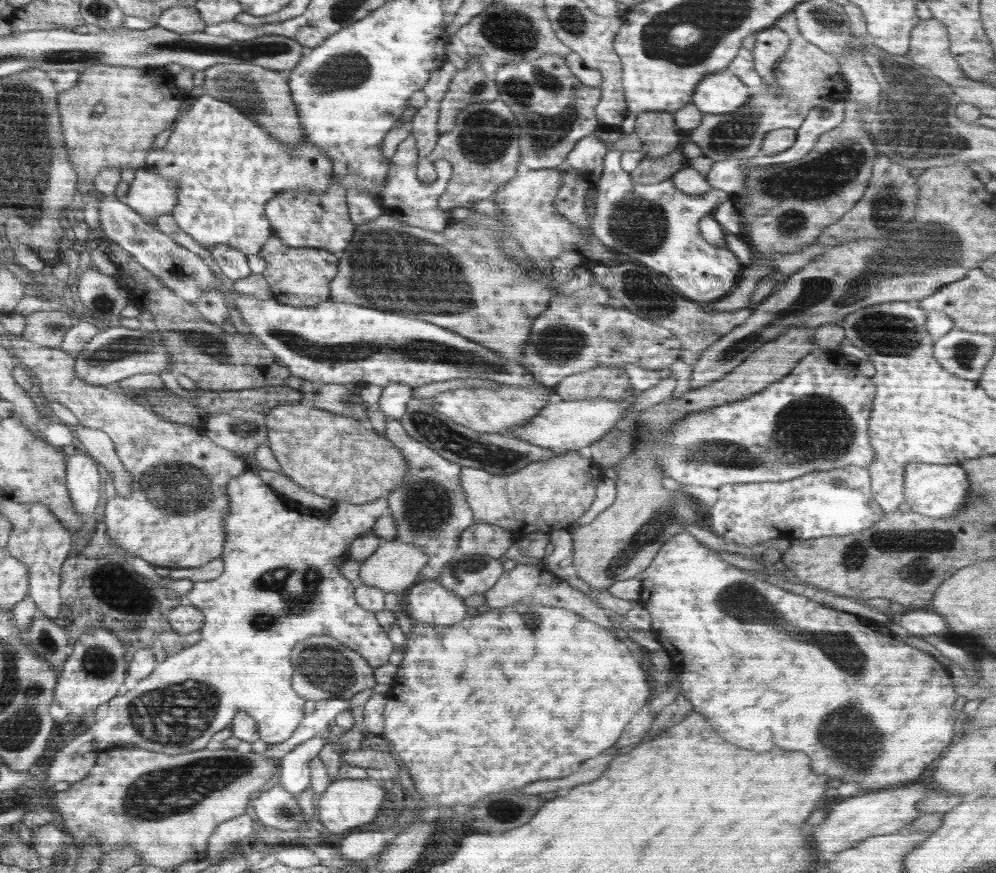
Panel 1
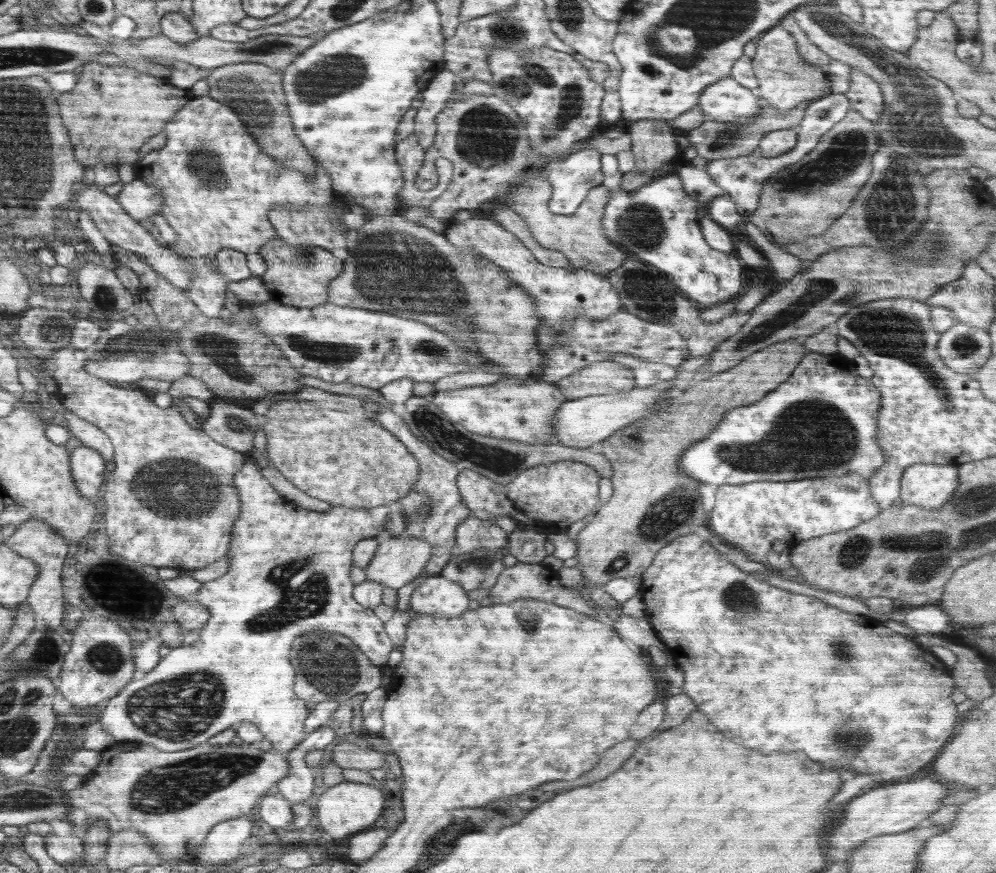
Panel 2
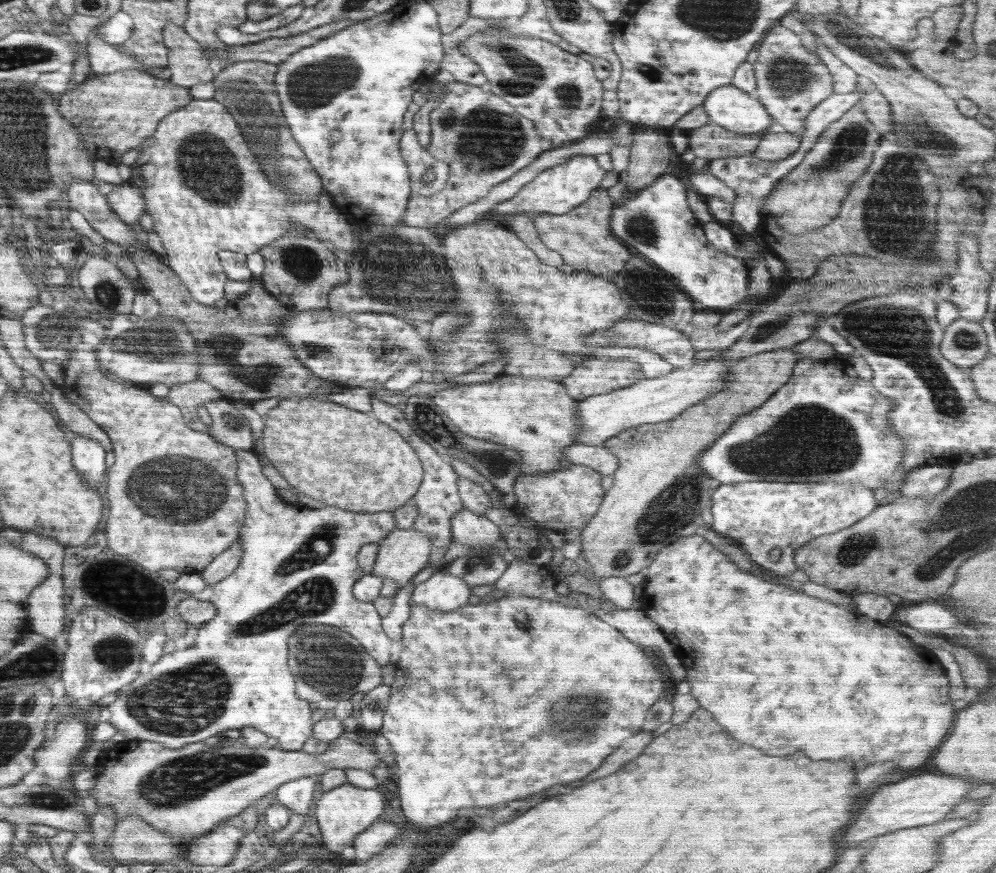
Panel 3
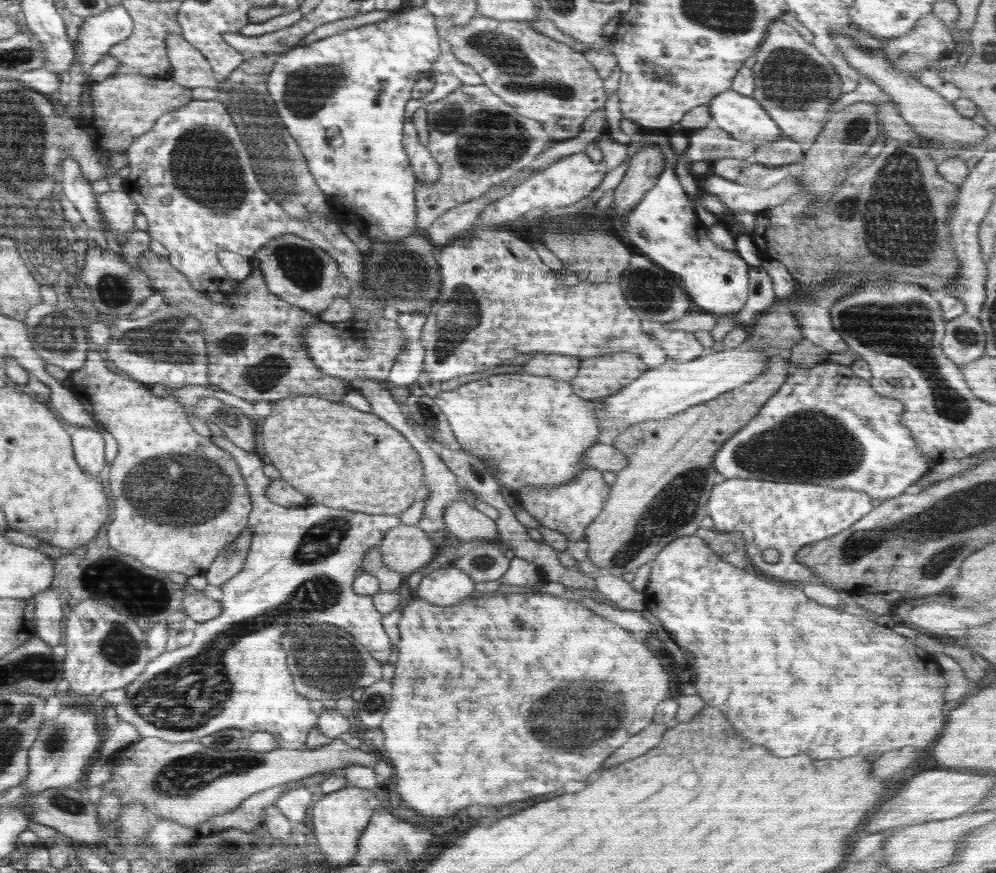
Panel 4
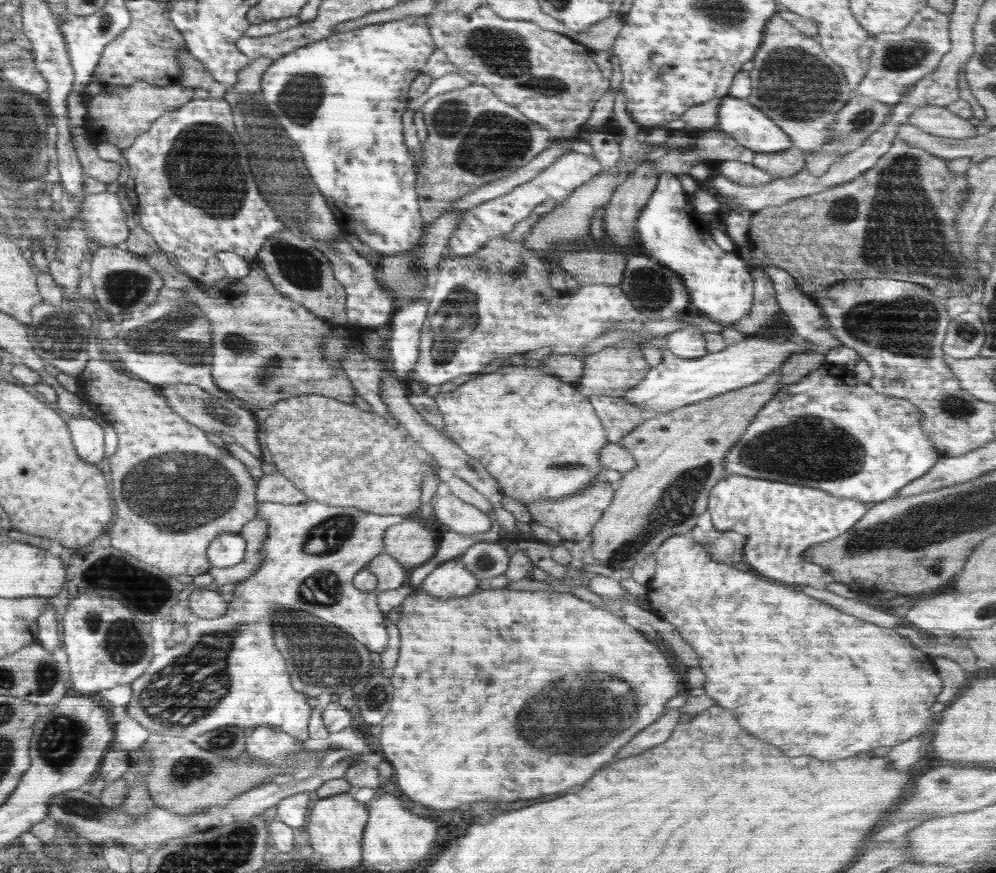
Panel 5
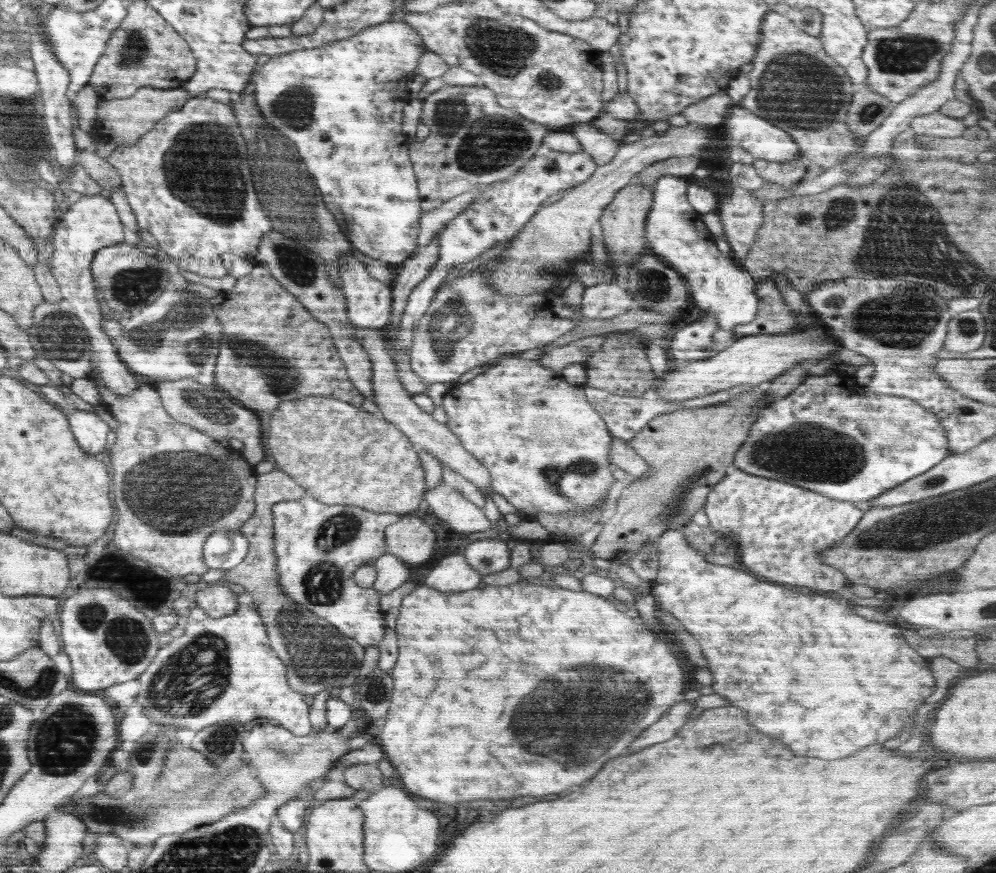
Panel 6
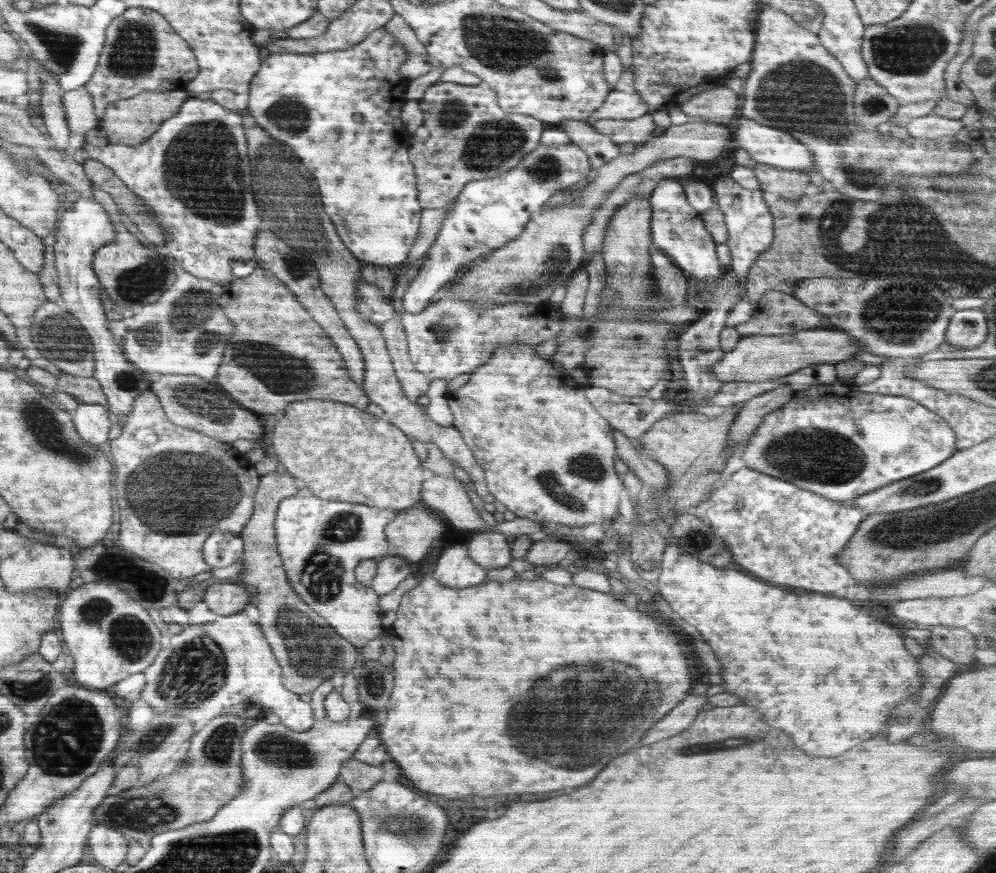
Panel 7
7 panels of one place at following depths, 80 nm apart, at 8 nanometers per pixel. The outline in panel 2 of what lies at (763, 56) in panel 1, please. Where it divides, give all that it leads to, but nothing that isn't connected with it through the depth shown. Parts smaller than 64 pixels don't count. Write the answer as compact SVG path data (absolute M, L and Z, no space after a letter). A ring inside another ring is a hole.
M779 24L758 37L756 43L756 55L752 64L759 84L758 96L770 107L774 107L777 114L786 115L791 108L799 106L800 103L810 105L811 102L831 93L831 80L824 68L817 68L805 62L797 52L795 38Z

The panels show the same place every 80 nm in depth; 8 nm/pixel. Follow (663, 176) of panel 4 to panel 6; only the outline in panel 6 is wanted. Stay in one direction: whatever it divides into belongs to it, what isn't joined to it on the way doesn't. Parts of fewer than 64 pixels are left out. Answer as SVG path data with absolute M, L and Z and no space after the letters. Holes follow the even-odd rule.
M664 176L656 180L653 186L652 208L645 220L647 252L656 254L685 278L690 291L691 306L698 306L701 314L714 315L720 329L732 330L738 324L748 324L754 320L758 310L755 282L748 271L732 256L724 256L718 251L712 235L702 229L702 216L687 202L687 186L685 178L676 176Z

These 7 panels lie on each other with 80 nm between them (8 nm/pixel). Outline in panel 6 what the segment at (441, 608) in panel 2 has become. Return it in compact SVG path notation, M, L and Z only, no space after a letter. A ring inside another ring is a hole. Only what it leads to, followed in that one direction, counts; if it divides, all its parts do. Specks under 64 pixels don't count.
M459 550L458 552L450 552L448 555L440 558L439 564L428 570L428 574L424 576L421 582L440 592L464 592L477 588L482 577L482 574L476 572L476 569L467 563L462 550Z

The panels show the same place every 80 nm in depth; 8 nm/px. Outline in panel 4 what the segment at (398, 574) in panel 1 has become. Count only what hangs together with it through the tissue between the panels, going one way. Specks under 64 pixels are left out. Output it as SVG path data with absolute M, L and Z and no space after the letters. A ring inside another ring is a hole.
M417 524L392 527L379 544L383 566L408 577L434 559L436 545Z

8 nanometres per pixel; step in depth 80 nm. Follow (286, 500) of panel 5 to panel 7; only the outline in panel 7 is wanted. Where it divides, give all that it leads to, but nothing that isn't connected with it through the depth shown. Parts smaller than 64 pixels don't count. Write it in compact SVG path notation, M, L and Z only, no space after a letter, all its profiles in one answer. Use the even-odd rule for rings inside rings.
M283 471L261 475L259 486L253 498L253 515L244 525L240 536L244 541L244 552L242 558L243 571L239 578L240 584L251 584L255 588L255 596L251 600L260 610L258 623L262 632L271 646L272 653L282 670L282 686L290 692L298 695L311 695L326 681L334 676L342 677L347 671L353 671L356 664L356 646L349 640L342 638L328 621L325 621L317 612L314 612L298 595L292 590L287 581L283 569L281 556L277 551L275 539L275 516L277 507L281 500L290 498L298 492L299 482Z

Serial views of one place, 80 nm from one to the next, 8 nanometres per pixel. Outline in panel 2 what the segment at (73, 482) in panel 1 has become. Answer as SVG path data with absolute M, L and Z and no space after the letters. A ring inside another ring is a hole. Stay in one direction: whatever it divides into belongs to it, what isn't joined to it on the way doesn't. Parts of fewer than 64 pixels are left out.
M82 444L72 452L71 464L79 492L88 500L97 499L107 479L103 454Z

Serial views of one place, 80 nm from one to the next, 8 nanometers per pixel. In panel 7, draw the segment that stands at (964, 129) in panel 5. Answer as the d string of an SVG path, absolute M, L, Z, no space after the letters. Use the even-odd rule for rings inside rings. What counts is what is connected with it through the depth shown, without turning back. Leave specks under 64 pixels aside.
M930 113L918 119L913 119L906 126L906 132L910 137L917 139L940 139L941 137L954 137L962 130L962 121Z

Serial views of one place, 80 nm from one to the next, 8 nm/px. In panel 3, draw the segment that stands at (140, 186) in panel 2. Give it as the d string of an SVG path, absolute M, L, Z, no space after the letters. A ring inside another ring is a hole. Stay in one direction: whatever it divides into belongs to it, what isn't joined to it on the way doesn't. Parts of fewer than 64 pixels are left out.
M120 185L106 196L108 206L118 214L124 224L134 225L146 212L146 200L136 186Z

